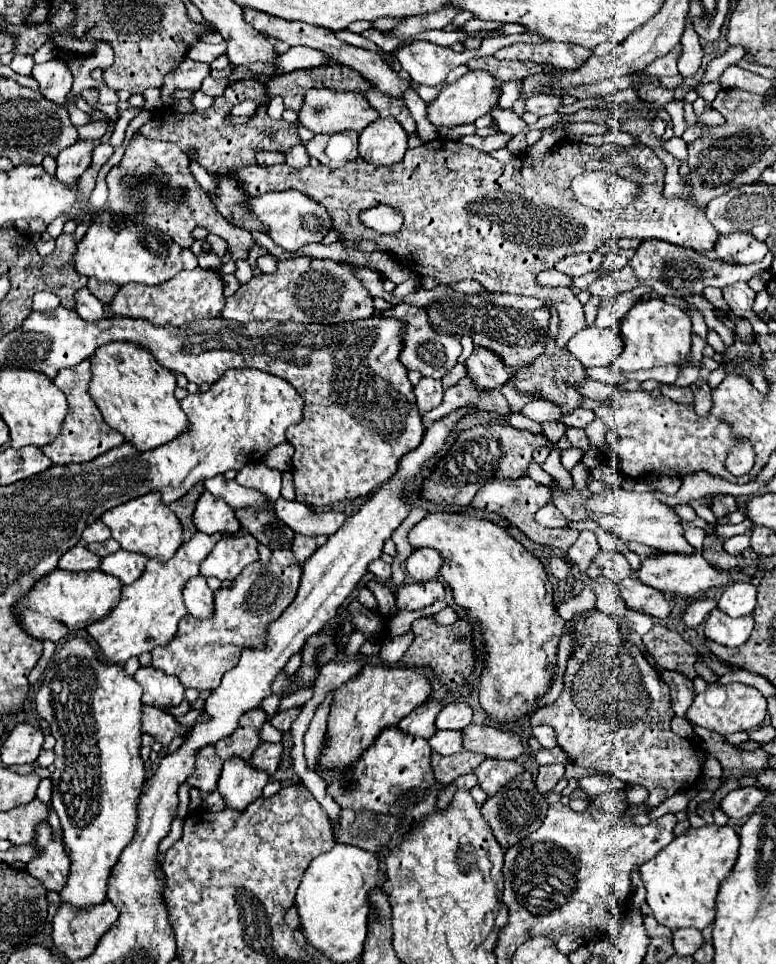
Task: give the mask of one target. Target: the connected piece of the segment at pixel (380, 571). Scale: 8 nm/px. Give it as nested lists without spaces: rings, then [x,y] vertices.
[[[381,559],[371,561],[371,565],[367,565],[367,571],[369,571],[375,579],[379,579],[379,581],[391,579],[391,565],[387,565],[387,563],[381,561]]]

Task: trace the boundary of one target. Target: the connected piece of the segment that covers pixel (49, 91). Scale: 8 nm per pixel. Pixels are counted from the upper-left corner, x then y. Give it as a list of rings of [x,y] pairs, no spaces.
[[[51,59],[33,67],[33,77],[41,85],[41,95],[57,105],[65,105],[65,97],[71,91],[73,75],[65,61]]]

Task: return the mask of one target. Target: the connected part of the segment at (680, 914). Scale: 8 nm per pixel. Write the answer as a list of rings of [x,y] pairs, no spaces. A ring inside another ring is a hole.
[[[703,825],[675,837],[639,869],[647,889],[647,905],[653,911],[653,917],[669,929],[705,929],[711,925],[715,919],[715,897],[719,885],[733,869],[737,851],[739,837],[729,825]]]

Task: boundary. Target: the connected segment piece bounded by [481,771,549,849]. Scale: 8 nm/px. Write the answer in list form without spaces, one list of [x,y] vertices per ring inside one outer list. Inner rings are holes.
[[[523,771],[519,777],[515,777],[515,781],[511,781],[511,785],[503,785],[503,789],[499,789],[499,793],[495,793],[495,797],[489,797],[481,805],[481,815],[489,823],[501,849],[509,849],[511,845],[515,845],[521,839],[525,839],[527,835],[531,835],[535,829],[539,829],[547,809],[549,809],[547,799],[537,791],[533,773]]]

